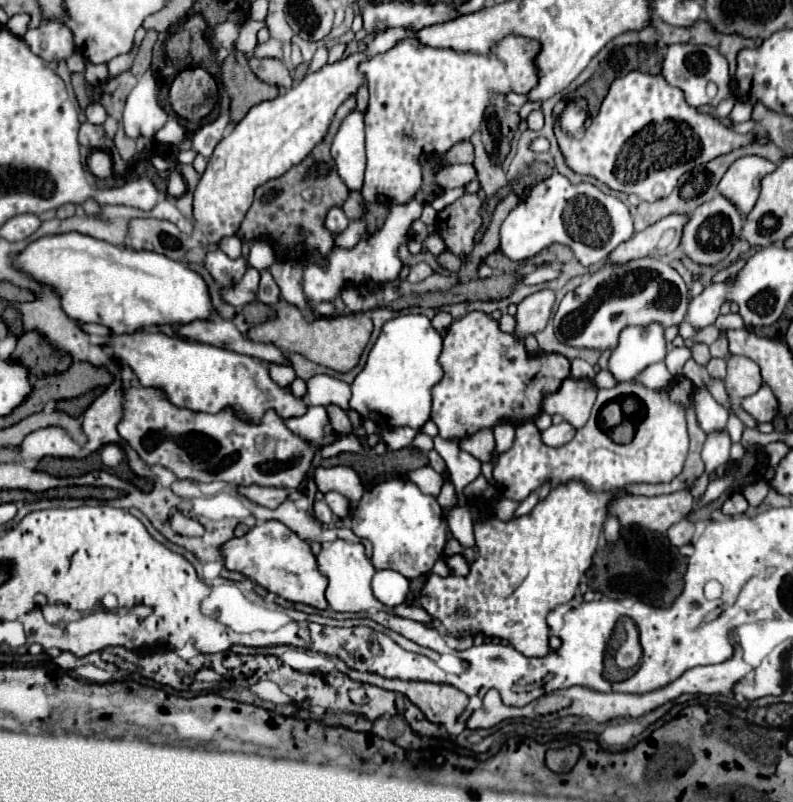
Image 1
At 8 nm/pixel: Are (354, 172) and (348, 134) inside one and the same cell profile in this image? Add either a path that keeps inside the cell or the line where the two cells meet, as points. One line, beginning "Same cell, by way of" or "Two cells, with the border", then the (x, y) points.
Same cell, by way of (348, 153)

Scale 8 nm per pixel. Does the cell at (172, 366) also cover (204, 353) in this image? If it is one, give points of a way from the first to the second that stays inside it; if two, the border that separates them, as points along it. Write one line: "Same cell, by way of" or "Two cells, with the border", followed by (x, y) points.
Same cell, by way of (183, 371)

